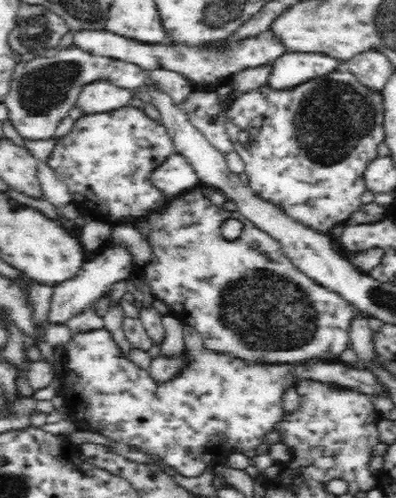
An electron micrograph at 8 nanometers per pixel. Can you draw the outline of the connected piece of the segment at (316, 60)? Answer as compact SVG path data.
M287 52L271 64L265 86L275 92L295 88L325 73L331 73L340 64L321 53Z

